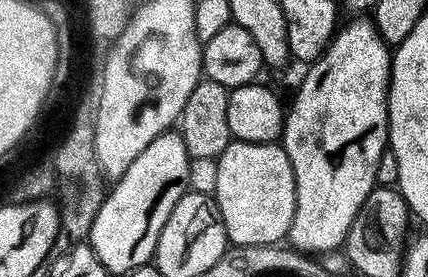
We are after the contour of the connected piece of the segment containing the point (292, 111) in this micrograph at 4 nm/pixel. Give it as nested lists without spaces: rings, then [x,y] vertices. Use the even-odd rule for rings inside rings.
[[[356,16],[351,19],[352,23],[348,27],[337,29],[329,42],[324,53],[307,67],[308,75],[300,82],[300,87],[296,90],[296,99],[286,110],[284,119],[284,132],[282,135],[282,145],[289,157],[290,164],[293,166],[293,178],[296,181],[296,207],[294,208],[293,222],[287,234],[287,241],[295,249],[308,256],[321,256],[330,253],[332,250],[339,250],[343,247],[347,239],[347,232],[354,223],[354,218],[358,215],[358,210],[362,208],[363,202],[374,186],[377,185],[376,169],[378,160],[383,156],[388,146],[388,85],[392,79],[392,55],[389,43],[385,42],[384,37],[378,32],[375,21],[368,16]]]

